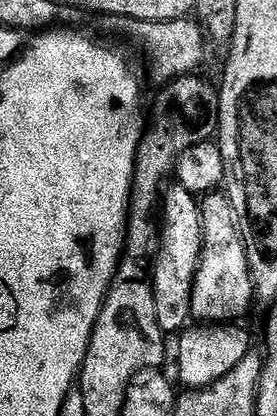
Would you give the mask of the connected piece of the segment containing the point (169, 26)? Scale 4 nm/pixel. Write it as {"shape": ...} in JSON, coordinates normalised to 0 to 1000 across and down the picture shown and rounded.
{"shape":[[[394,38],[383,55],[419,77],[466,87],[520,123],[534,163],[578,207],[711,171],[708,161],[736,144],[744,79],[704,46],[661,48],[473,48],[466,38]]]}

